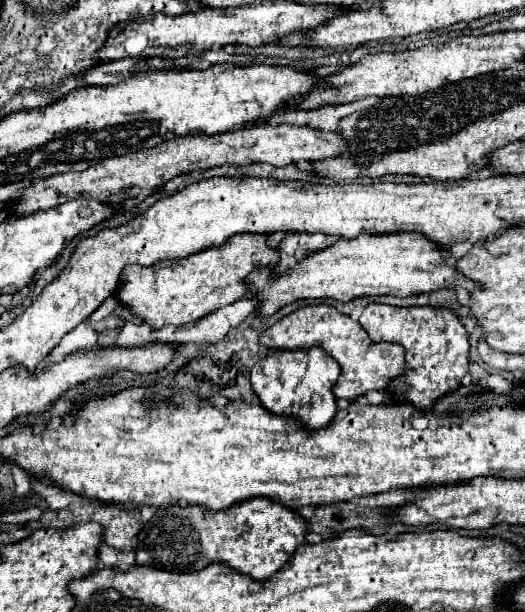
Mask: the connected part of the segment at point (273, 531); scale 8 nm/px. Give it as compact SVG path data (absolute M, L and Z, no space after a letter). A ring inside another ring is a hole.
M249 498L217 512L205 506L169 506L159 508L141 528L137 536L137 564L167 572L194 572L208 564L223 562L253 580L267 580L305 542L305 534L307 524L297 512L265 498Z

